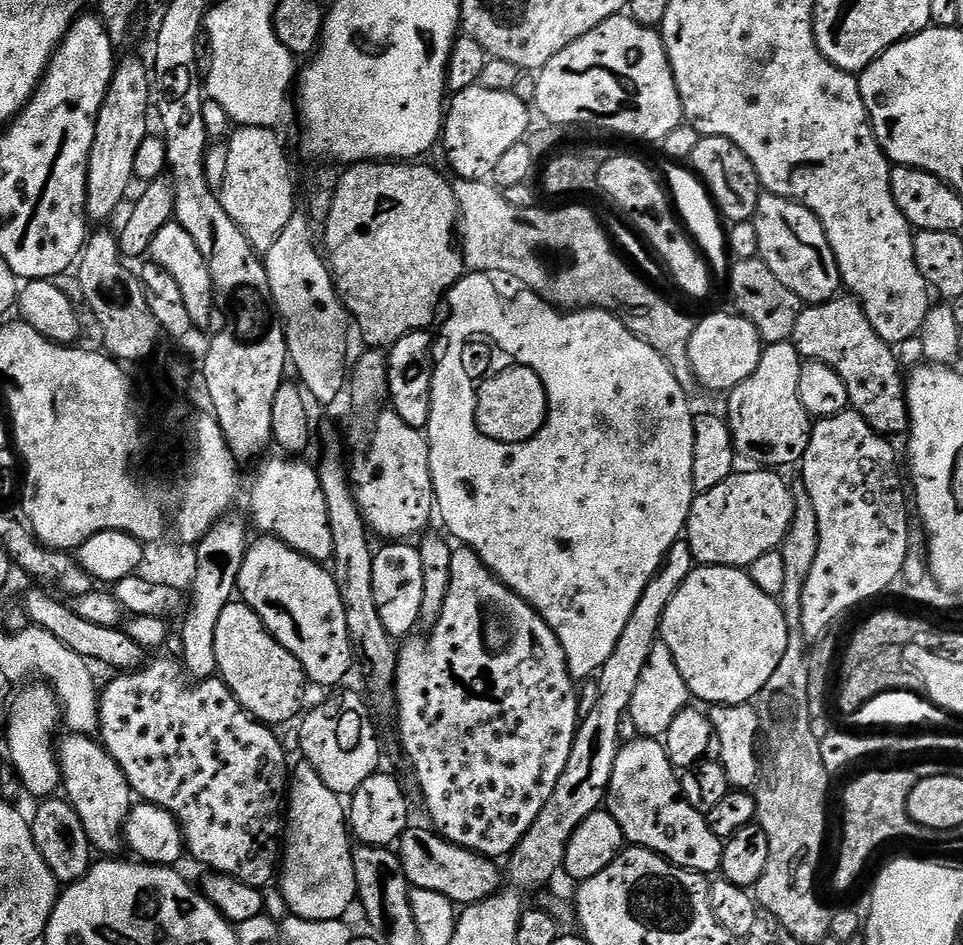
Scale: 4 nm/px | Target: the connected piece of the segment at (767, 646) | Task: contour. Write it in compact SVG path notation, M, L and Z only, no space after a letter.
M709 564L693 567L686 582L670 598L660 623L659 639L670 646L689 693L705 700L705 705L715 706L755 701L762 686L778 670L789 635L777 597L762 594L743 568Z

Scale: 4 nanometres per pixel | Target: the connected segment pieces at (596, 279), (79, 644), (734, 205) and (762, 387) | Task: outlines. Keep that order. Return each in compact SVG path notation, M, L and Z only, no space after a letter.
M457 179L452 184L452 189L456 195L456 206L458 209L458 236L462 241L462 251L464 253L464 263L473 272L488 272L488 271L501 271L504 274L512 275L518 278L526 288L533 291L536 296L542 297L547 304L551 304L557 310L579 310L581 308L601 308L610 314L614 314L623 322L626 327L635 334L638 338L642 338L642 342L649 344L654 351L659 354L661 358L670 366L670 370L674 374L674 378L678 378L678 382L685 390L692 390L697 387L696 375L692 372L690 366L690 356L688 354L688 347L690 346L690 338L692 337L692 329L694 327L693 317L688 317L686 313L679 312L674 305L668 300L663 300L622 257L616 253L616 248L612 245L612 240L606 233L600 229L600 220L588 208L556 208L553 212L547 212L543 206L535 208L515 208L506 202L503 191L497 188L491 182L483 180L462 180Z
M28 592L22 601L22 607L28 614L28 619L37 628L44 628L58 642L66 642L74 654L84 657L89 662L97 665L109 664L112 670L135 670L145 663L146 652L125 634L123 627L111 628L110 626L94 626L94 622L86 622L86 618L78 618L76 611L67 603L59 604L44 592Z
M701 136L690 161L693 173L702 181L712 197L721 217L733 225L751 221L756 215L756 207L762 195L760 179L746 154L721 136Z
M791 342L787 344L769 344L761 351L760 361L750 374L737 388L727 393L728 412L726 419L732 432L732 447L741 461L753 460L753 465L763 466L768 470L784 470L787 464L799 465L806 454L806 446L810 442L813 417L802 406L802 398L798 398L798 378L802 357Z

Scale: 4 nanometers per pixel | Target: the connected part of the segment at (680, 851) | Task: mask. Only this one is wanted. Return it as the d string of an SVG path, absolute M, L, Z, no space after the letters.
M637 738L621 747L614 762L614 774L608 783L606 811L612 815L614 822L618 822L625 841L629 845L637 848L649 848L650 851L663 856L665 860L691 872L705 874L720 872L724 841L716 837L714 830L710 830L707 815L694 810L694 806L690 806L690 802L686 802L680 789L678 769L670 762L668 751L659 739Z

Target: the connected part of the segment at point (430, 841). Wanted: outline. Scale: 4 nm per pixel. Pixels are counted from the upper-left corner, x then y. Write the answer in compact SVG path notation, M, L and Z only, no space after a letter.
M409 826L400 835L398 855L402 862L402 870L412 888L434 890L434 894L442 894L447 900L451 900L453 905L467 906L474 902L482 902L495 892L501 891L502 872L501 869L500 872L496 869L495 859L479 856L468 848L452 844L431 827Z

